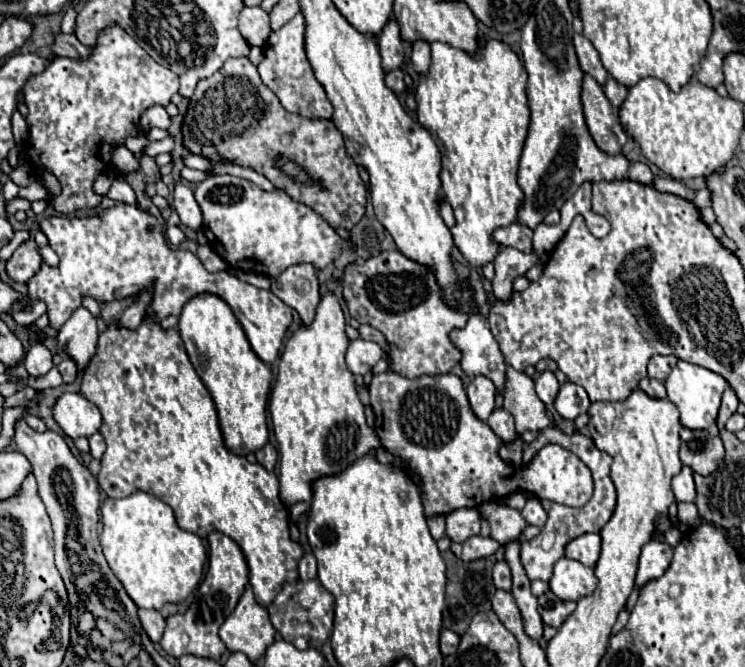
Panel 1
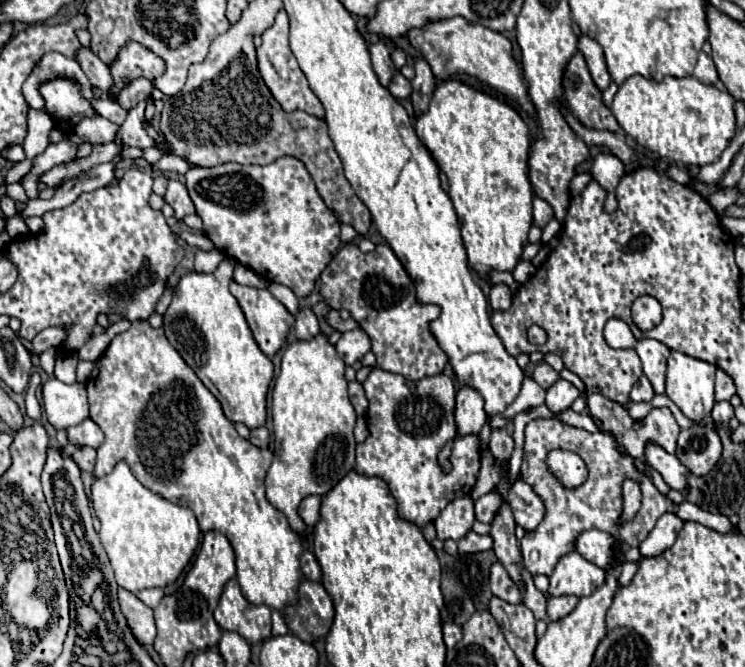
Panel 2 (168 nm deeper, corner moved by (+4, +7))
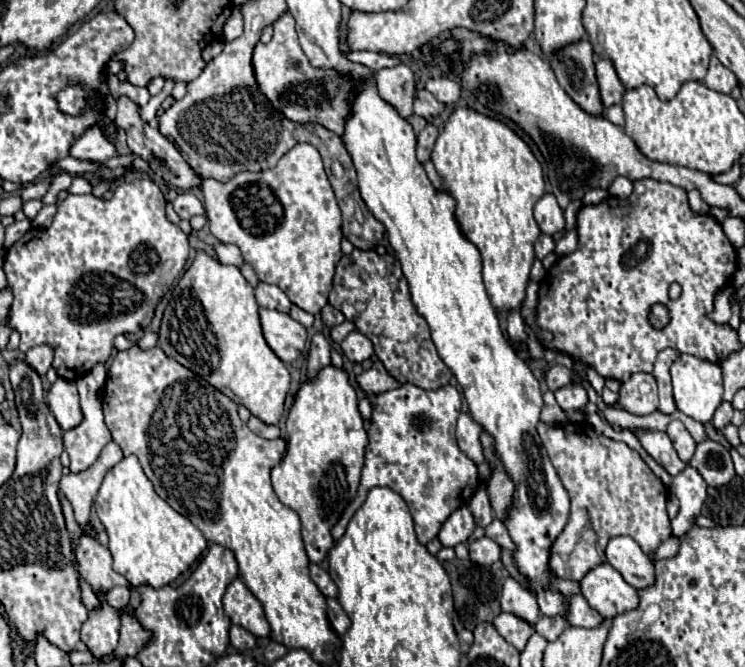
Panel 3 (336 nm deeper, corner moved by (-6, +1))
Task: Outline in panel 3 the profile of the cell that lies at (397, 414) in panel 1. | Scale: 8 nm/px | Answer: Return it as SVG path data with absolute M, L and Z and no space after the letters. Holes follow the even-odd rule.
M405 383L397 389L385 391L371 399L373 415L369 429L369 447L357 497L343 511L339 523L333 527L333 539L343 537L351 517L363 505L369 489L389 487L399 493L411 509L415 533L421 545L437 537L443 521L459 507L467 505L479 487L477 467L467 459L455 441L455 421L461 413L461 395L453 385L437 391L427 391Z

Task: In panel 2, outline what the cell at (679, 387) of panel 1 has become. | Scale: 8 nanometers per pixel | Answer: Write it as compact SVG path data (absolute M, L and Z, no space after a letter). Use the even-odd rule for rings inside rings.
M671 351L671 355L669 355L669 361L667 361L667 397L691 421L701 421L701 419L707 419L711 415L711 409L715 405L715 395L713 395L715 371L717 371L715 365L701 361L701 359L693 359L685 353Z

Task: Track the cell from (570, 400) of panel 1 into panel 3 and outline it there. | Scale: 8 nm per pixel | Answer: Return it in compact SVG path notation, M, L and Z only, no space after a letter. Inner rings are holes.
M567 385L563 389L557 389L555 391L555 399L559 403L559 407L567 413L573 413L577 409L583 409L587 405L587 393L583 387L579 385Z

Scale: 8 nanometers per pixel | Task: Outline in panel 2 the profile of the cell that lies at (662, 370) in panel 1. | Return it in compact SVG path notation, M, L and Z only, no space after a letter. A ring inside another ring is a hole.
M641 339L637 353L643 363L643 373L651 381L655 393L665 393L665 361L669 357L669 349L655 339Z

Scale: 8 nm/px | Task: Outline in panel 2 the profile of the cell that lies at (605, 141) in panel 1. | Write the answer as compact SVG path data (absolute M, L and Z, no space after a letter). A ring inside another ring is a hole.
M581 53L569 61L563 75L563 91L571 113L589 129L605 129L621 133L621 127L613 113L605 107L599 87L593 83L591 73Z

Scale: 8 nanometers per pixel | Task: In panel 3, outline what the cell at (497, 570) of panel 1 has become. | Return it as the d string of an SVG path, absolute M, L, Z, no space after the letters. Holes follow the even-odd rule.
M513 577L505 581L499 601L505 613L515 613L517 617L523 617L523 621L527 621L529 625L535 625L539 621L539 605L535 597Z

